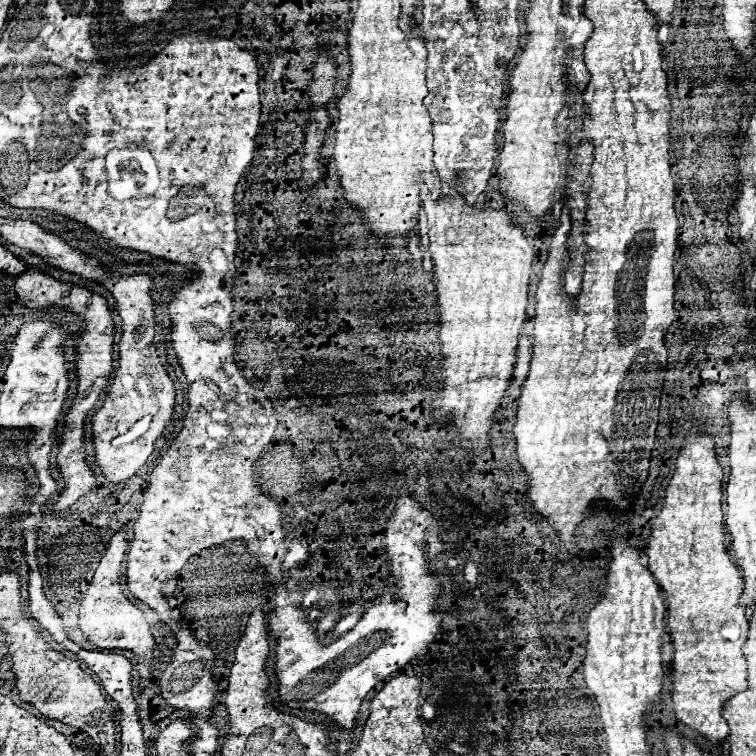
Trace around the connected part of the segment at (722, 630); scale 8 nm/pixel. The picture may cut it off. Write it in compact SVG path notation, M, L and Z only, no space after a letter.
M690 432L686 436L686 444L680 456L676 458L676 474L666 490L662 512L654 520L646 556L648 570L656 578L666 600L668 628L674 646L672 702L676 718L706 736L714 746L720 746L728 738L728 724L722 718L724 704L732 696L748 688L746 658L742 654L742 646L748 638L748 620L744 610L738 606L744 590L744 580L730 552L724 546L724 538L722 468L714 452L714 440L712 436L700 436L700 432Z

